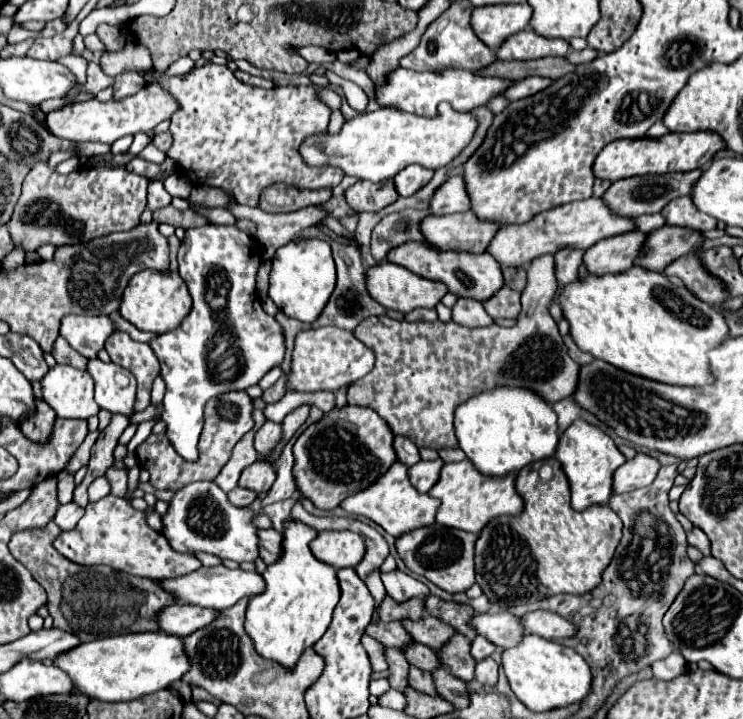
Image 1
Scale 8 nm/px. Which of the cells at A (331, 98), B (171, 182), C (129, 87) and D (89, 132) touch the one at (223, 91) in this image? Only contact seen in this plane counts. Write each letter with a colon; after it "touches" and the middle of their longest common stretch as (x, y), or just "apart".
A: touches (322, 100)
B: touches (187, 177)
C: touches (143, 77)
D: touches (169, 93)

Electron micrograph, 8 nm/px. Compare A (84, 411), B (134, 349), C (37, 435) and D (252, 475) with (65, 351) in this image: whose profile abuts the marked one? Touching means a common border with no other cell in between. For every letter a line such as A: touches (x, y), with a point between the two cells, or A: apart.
A: touches (72, 366)
B: apart
C: apart
D: apart

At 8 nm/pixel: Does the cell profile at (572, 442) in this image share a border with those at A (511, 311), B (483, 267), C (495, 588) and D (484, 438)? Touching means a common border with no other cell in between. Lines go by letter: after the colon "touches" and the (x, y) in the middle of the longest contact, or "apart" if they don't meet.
A: apart
B: apart
C: touches (570, 489)
D: touches (556, 445)

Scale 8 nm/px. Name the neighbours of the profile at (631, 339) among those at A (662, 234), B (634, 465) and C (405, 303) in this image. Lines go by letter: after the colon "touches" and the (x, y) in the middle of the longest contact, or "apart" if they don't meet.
A: touches (648, 269)
B: apart
C: apart

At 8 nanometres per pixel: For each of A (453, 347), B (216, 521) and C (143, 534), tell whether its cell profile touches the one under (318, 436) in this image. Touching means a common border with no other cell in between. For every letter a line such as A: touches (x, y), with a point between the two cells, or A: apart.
A: touches (377, 415)
B: apart
C: apart

